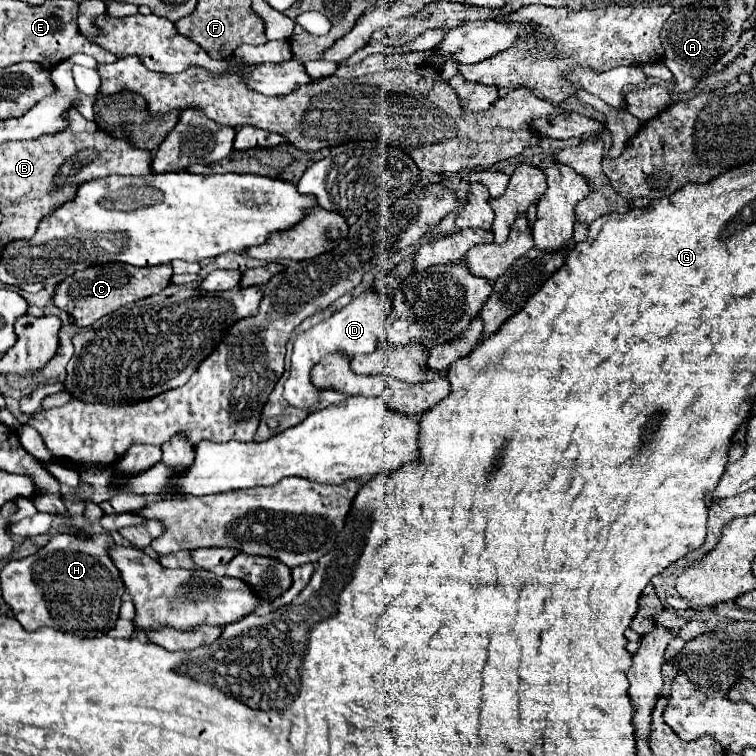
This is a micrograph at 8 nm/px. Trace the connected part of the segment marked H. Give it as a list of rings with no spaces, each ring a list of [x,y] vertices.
[[[55,534],[49,544],[39,548],[35,554],[23,560],[11,560],[3,568],[3,600],[25,630],[49,626],[81,638],[105,636],[115,628],[121,596],[125,592],[121,574],[113,560],[109,560],[109,548],[113,546],[115,542],[107,534],[85,538],[75,534]]]

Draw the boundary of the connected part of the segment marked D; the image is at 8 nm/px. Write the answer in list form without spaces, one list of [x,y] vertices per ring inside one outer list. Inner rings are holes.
[[[369,290],[369,292],[363,292],[361,296],[357,296],[353,302],[349,302],[343,310],[335,312],[331,318],[319,322],[311,330],[299,334],[293,344],[291,374],[289,374],[289,378],[285,382],[285,390],[283,390],[285,400],[295,408],[311,412],[311,408],[319,402],[319,396],[325,392],[323,388],[317,388],[313,384],[313,378],[311,378],[313,366],[319,364],[325,356],[335,354],[335,352],[341,352],[349,358],[353,358],[357,354],[373,354],[379,346],[375,330],[381,326],[381,322],[385,320],[385,316],[389,312],[391,312],[391,298]],[[383,298],[387,298],[387,302]]]

